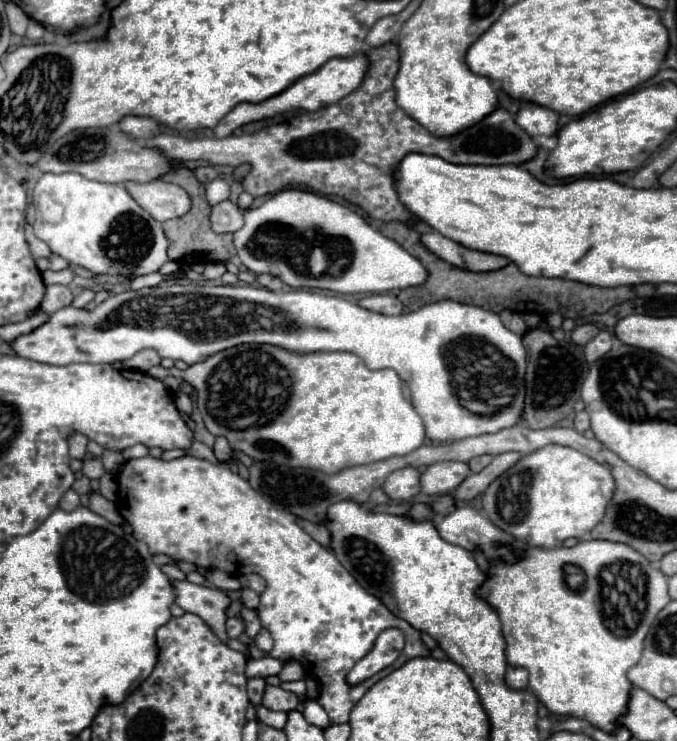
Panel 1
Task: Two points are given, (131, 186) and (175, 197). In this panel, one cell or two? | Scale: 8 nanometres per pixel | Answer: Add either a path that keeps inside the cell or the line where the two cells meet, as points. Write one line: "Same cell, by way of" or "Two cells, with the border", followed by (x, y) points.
Same cell, by way of (153, 192)

